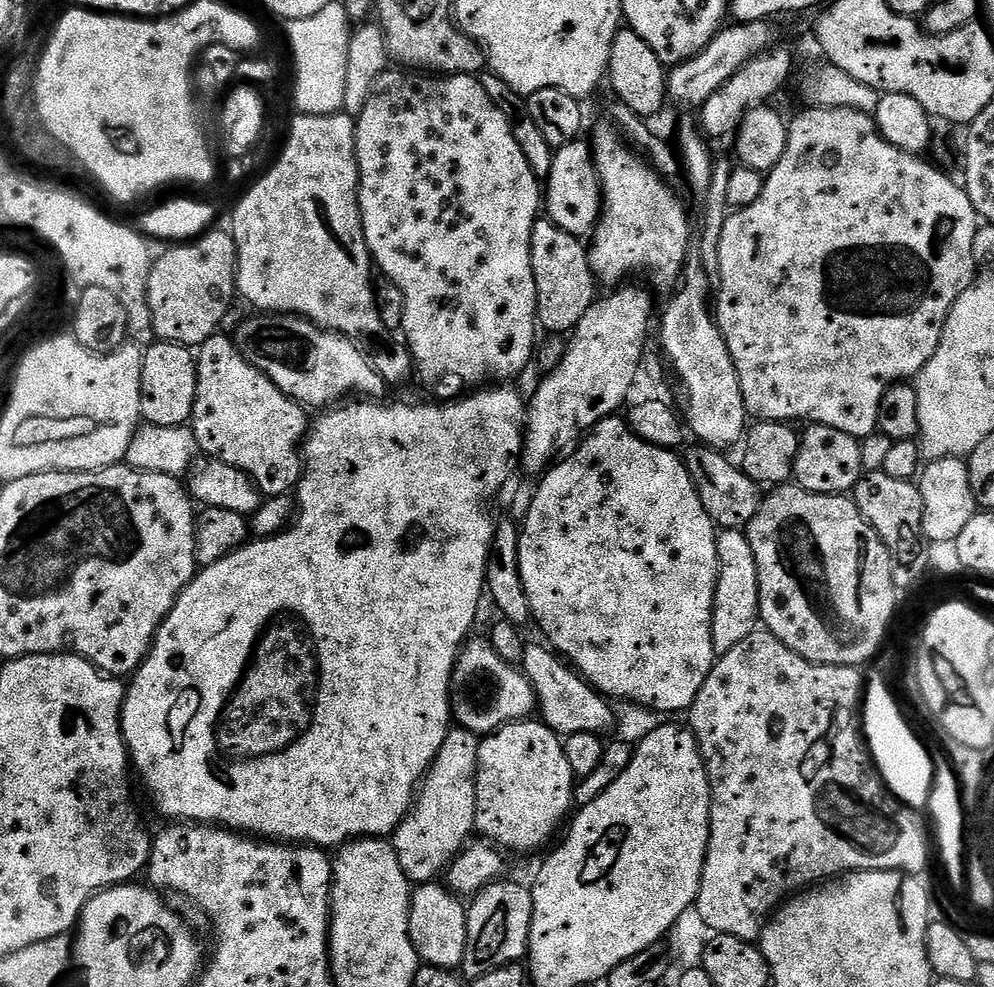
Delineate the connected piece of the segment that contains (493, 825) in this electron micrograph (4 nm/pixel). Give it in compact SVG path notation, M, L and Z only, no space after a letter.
M536 718L516 720L481 739L476 763L475 831L481 832L485 841L505 853L536 852L559 830L560 823L562 828L573 808L570 762L566 762L561 737L547 724Z

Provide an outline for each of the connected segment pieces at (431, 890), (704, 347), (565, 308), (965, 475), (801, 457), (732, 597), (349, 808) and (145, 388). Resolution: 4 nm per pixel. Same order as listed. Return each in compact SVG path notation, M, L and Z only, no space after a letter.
M443 883L422 884L413 891L408 933L410 942L416 947L416 952L427 967L456 970L463 965L466 954L467 921L465 901Z
M689 259L681 281L671 295L672 302L660 320L660 344L664 347L663 359L668 364L672 363L680 379L680 388L684 391L682 416L687 431L692 431L701 445L728 450L731 444L741 443L750 417L742 398L738 370L734 370L734 358L730 358L730 350L722 338L720 327L716 325L708 295L710 289L704 268L699 259Z
M547 218L537 219L532 231L530 262L536 287L536 318L548 334L568 334L598 299L598 278L588 261L588 248L579 236L562 230Z
M959 456L929 460L923 465L918 476L918 487L922 494L922 530L925 541L951 545L962 534L978 511L974 490L970 486L970 474L967 463Z
M808 424L805 432L798 440L796 461L794 462L794 480L801 488L814 494L826 494L827 496L842 496L851 493L860 481L865 471L864 452L860 449L861 441L850 434L842 434L842 430L834 430L830 426L821 424Z
M738 528L723 529L717 535L718 578L716 579L716 597L712 607L712 645L717 657L722 657L742 638L757 631L760 620L760 587L758 586L758 562L750 546L747 535Z
M485 387L485 388L484 388L484 389L483 389L483 390L476 390L476 391L473 391L473 392L472 392L472 393L471 393L471 394L468 394L468 395L465 395L465 396L464 396L464 397L463 397L463 398L460 398L460 399L457 399L457 400L456 400L456 401L455 401L455 402L448 402L448 403L445 403L445 404L444 404L444 405L443 405L443 406L441 406L441 405L440 405L440 404L439 404L439 403L436 403L436 402L431 402L431 403L432 403L432 404L380 404L380 403L384 403L384 402L373 402L373 401L372 401L372 400L371 400L371 399L368 399L368 398L364 398L364 399L361 399L361 400L360 400L360 401L359 401L359 402L344 402L344 403L341 403L341 404L340 404L340 405L339 405L339 406L336 406L336 407L333 407L333 408L332 408L332 409L331 409L331 410L328 410L328 411L325 411L325 412L324 412L324 413L323 413L323 415L321 415L321 416L324 416L324 415L325 415L325 416L324 416L324 417L322 417L322 418L321 418L321 420L320 420L320 421L318 421L318 422L317 422L317 424L316 424L316 421L315 421L315 423L313 423L313 424L312 424L312 425L311 425L311 428L310 428L310 431L309 431L309 433L308 433L308 435L307 435L307 437L306 437L306 439L305 439L305 441L304 441L304 443L303 443L303 445L302 445L302 456L303 456L303 460L302 460L302 471L301 471L301 473L300 473L300 483L299 483L299 484L297 484L297 485L296 485L296 487L295 487L295 489L294 489L294 499L295 499L295 502L296 502L296 506L297 506L297 510L296 510L296 515L295 515L295 519L293 519L293 521L292 521L292 523L291 523L291 524L289 524L289 525L288 525L288 527L287 527L287 528L285 528L285 529L284 529L284 531L283 531L283 532L279 532L279 534L277 534L277 535L276 535L276 536L271 536L271 537L270 537L270 538L266 538L266 539L265 539L265 540L258 540L258 539L255 539L255 538L252 538L252 539L249 539L249 541L248 541L248 543L246 543L246 544L243 544L243 545L242 545L242 546L241 546L241 547L240 547L240 548L239 548L239 549L238 549L238 550L234 550L234 551L233 551L233 552L231 552L231 554L229 554L229 556L227 556L227 557L226 557L226 558L222 558L222 559L221 559L221 560L219 560L219 561L218 561L218 562L214 562L214 563L213 563L213 564L206 564L206 565L203 565L203 567L201 567L201 568L200 568L200 569L199 569L199 571L197 571L197 573L196 573L196 576L195 576L195 577L194 577L194 579L193 579L193 580L192 580L192 581L191 581L191 582L190 582L190 583L188 583L188 585L186 585L186 587L185 587L185 588L184 588L184 589L183 589L183 590L182 590L182 594L181 594L181 595L180 595L180 597L179 597L179 598L177 598L177 600L176 600L176 604L175 604L175 605L174 605L174 606L173 606L173 608L172 608L172 609L171 609L171 610L170 610L170 614L169 614L169 615L168 615L168 616L167 616L167 617L166 617L166 619L164 619L164 621L163 621L163 622L162 622L162 626L161 626L161 627L160 627L160 629L159 629L159 630L157 630L157 631L156 631L156 641L155 641L155 642L154 642L154 643L152 643L152 649L151 649L151 650L150 650L150 651L149 651L149 652L148 652L148 657L147 657L147 658L145 658L145 660L144 660L144 661L143 661L143 662L141 662L141 663L140 663L140 667L139 667L139 668L137 668L137 669L136 669L136 671L135 671L135 673L134 673L134 675L133 675L133 676L132 676L132 677L131 677L131 680L130 680L130 683L129 683L129 684L128 684L128 685L127 685L127 688L126 688L126 691L125 691L125 693L124 693L124 708L123 708L123 710L122 710L122 711L120 711L120 728L121 728L121 729L122 729L122 730L123 730L123 732L124 732L124 741L125 741L125 742L126 742L126 746L127 746L127 747L128 747L128 754L129 754L129 757L130 757L130 760L131 760L131 763L132 763L132 764L133 764L133 765L134 765L134 768L135 768L135 771L136 771L136 768L137 768L137 770L138 770L138 771L140 771L140 776L141 776L141 778L142 778L142 779L144 779L144 784L145 784L145 786L146 786L146 787L148 787L148 788L149 788L149 790L150 790L150 791L152 791L152 792L153 792L153 794L154 794L154 795L156 795L156 796L157 796L157 800L156 800L156 804L157 804L157 806L158 806L158 807L160 807L160 812L161 812L161 814L162 814L162 815L164 815L164 816L169 816L169 817L168 817L168 818L167 818L167 819L168 819L168 820L169 820L169 821L172 821L172 822L195 822L195 823L198 823L198 824L211 824L211 825L213 825L213 826L223 826L223 827L225 827L225 828L227 828L227 829L229 829L229 830L235 830L235 831L237 831L237 832L239 832L239 833L241 833L241 834L247 834L247 835L249 835L249 836L251 836L251 837L253 837L253 838L263 838L263 839L264 839L264 840L265 840L265 841L268 841L268 842L287 842L287 843L290 843L290 844L299 844L299 845L301 845L301 846L315 846L315 847L317 847L317 848L323 848L323 849L325 849L325 850L336 850L336 849L339 849L339 848L340 848L340 847L341 847L341 846L343 846L343 845L345 845L345 844L347 844L347 843L349 843L349 842L351 842L351 841L354 841L354 840L358 840L358 839L361 839L361 838L388 838L388 837L391 837L391 836L392 836L392 835L393 835L393 833L395 833L395 830L396 830L396 827L398 827L398 825L399 825L399 824L401 824L401 823L402 823L402 822L403 822L403 820L404 820L404 819L405 819L405 818L406 818L406 817L408 817L408 814L409 814L409 812L411 812L411 811L412 811L412 805L413 805L413 803L414 803L414 801L415 801L415 799L416 799L416 797L417 797L417 795L418 795L418 789L419 789L419 787L420 787L420 785L421 785L421 783L422 783L422 781L423 781L423 779L424 779L424 777L425 777L425 776L427 776L427 774L428 774L428 770L429 770L429 768L431 768L431 767L432 767L432 763L433 763L433 762L434 762L434 758L435 758L435 757L436 757L436 755L437 755L437 754L438 754L438 750L439 750L439 749L440 749L440 747L441 747L441 746L442 746L442 742L446 742L446 738L447 738L447 737L448 737L448 733L449 733L449 731L450 731L450 729L451 729L451 728L452 728L452 727L453 727L453 724L454 724L454 713L453 713L453 711L452 711L452 672L453 672L453 670L455 670L455 669L456 669L456 659L457 659L457 658L459 658L459 657L460 657L460 649L461 649L461 648L463 648L463 647L464 647L464 645L465 645L465 643L466 643L466 641L467 641L467 640L468 640L468 639L469 639L469 637L471 637L471 636L472 636L472 635L473 635L473 633L472 633L472 634L471 634L471 632L472 632L472 627L474 627L474 626L475 626L475 624L476 624L476 615L478 615L478 614L479 614L479 612L480 612L480 599L482 599L482 598L483 598L483 599L485 599L485 596L486 596L486 585L485 585L485 583L484 583L484 579L485 579L485 578L486 578L486 566L487 566L487 565L488 565L488 555L489 555L489 554L490 554L490 550L491 550L491 549L492 549L492 543L493 543L493 542L494 542L494 534L495 534L495 533L496 533L496 520L495 520L495 519L494 519L494 515L493 515L493 516L492 516L492 499L494 499L494 498L495 498L495 496L496 496L496 491L498 491L498 490L499 490L499 488L500 488L500 487L502 487L502 486L503 486L503 484L504 484L504 483L506 483L506 482L507 482L507 480L508 480L508 475L510 475L510 474L511 474L511 472L512 472L512 463L514 463L514 462L515 462L515 460L516 460L516 463L517 463L517 460L518 460L518 457L519 457L519 456L520 456L520 455L521 455L521 452L522 452L522 449L523 449L523 446L524 446L524 429L525 429L525 427L526 427L526 400L525 400L525 397L523 397L523 398L522 398L522 397L520 397L520 396L519 396L519 394L518 394L518 393L516 393L516 392L515 392L515 390L514 390L514 389L512 389L512 388L488 388L488 389L487 389L487 388L488 388L488 387Z
M156 342L143 353L140 361L140 414L144 424L179 428L192 419L196 401L196 356L183 344Z

